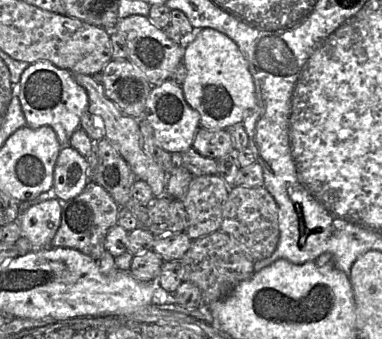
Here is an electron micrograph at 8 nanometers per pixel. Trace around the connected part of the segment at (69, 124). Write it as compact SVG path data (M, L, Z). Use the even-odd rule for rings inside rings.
M48 61L35 62L23 71L18 98L26 125L32 129L50 126L55 131L61 146L69 144L71 135L80 127L81 116L88 111L87 93L76 82L74 75Z

